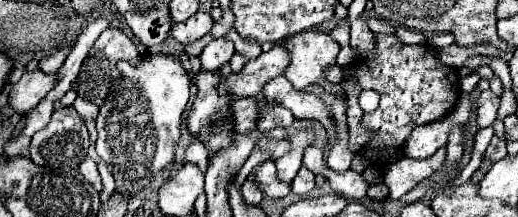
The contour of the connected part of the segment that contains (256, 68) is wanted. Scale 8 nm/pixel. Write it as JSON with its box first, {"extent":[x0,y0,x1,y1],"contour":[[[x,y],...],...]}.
{"extent":[217,46,289,98],"contour":[[[275,46],[269,52],[263,52],[259,58],[247,62],[247,66],[241,72],[221,72],[221,82],[217,86],[217,92],[231,94],[233,98],[245,98],[245,96],[257,96],[261,94],[261,86],[271,80],[271,76],[283,74],[285,66],[289,64],[289,56],[283,46]]]}

